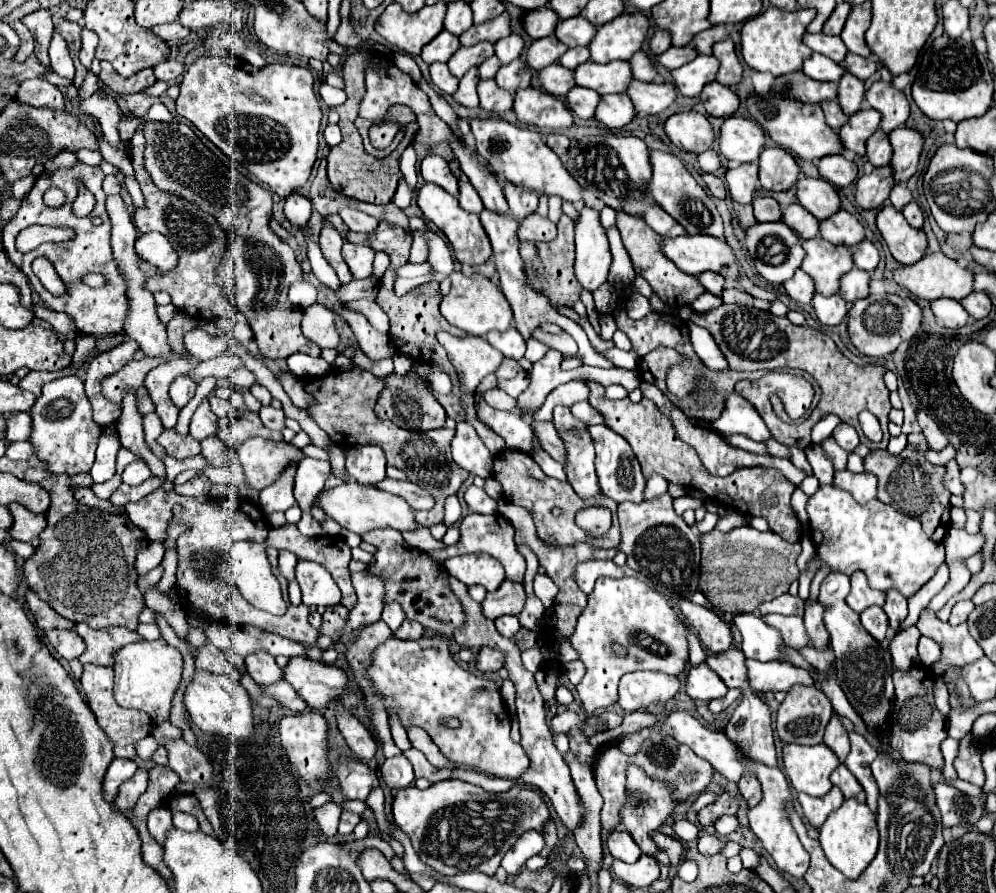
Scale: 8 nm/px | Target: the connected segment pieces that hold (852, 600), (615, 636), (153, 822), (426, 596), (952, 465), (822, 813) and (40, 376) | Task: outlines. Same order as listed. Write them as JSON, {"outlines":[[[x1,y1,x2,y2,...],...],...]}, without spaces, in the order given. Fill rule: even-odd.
{"outlines":[[[854,572,852,576,852,590,846,598,848,606,854,610,854,612,862,612,866,610,868,606,882,606,884,600,886,600,886,592,880,592,880,590,874,590,868,586,868,580,866,580,866,574,864,572]],[[598,578,588,604,578,618,578,626,568,642,578,650,586,666,586,676,576,686,582,706,588,713,606,709,618,700,618,682,626,672,658,670,666,674,682,674,688,664,688,626,680,620,666,598,638,578],[640,636,650,636,666,648,666,654,640,646],[614,642,626,648,626,656,614,652]],[[164,806,150,810,150,814,148,814,148,830,150,830,150,834,152,834,160,844,164,842,164,834,166,834,168,828,172,828,172,826,174,826,174,824,172,824,172,814,170,814,170,810,166,810]],[[372,530,362,536,368,544,376,546,378,552,374,552,368,570,374,576,380,576,384,580,384,604,398,602,406,614,408,620,420,622,425,629,440,634,444,638,452,638,454,630,464,624,464,610,460,604,460,598,450,590,448,572,442,564,436,564,426,552,420,552,406,544,400,532,396,530]],[[950,460,950,462,946,464,944,486,946,486,952,494,964,494,964,486,962,486,962,482,960,482,960,468,958,468,956,460]],[[834,786,828,794,824,794,820,798,814,798,808,794,798,794,798,802,800,802,808,822,814,828,820,828,824,824,824,820,828,818,828,814,844,802,844,794,840,794,840,790]],[[68,368,58,370,58,372,28,372,28,376,24,376,24,378,20,380,20,388,30,390,30,392,34,392,36,396,40,396,40,390,42,390,42,386,44,386,46,382,50,382,50,380,54,380,54,378,60,378,60,376,66,376,66,374,72,374,72,372,68,372]]]}

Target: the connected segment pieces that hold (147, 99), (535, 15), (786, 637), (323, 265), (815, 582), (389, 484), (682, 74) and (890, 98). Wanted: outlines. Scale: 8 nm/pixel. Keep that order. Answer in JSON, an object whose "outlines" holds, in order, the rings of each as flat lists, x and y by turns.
{"outlines":[[[132,94,132,98,128,98,128,102,118,102,122,112,126,116,136,116,136,118,144,118,148,108,152,104,158,104,162,102,160,98,152,98,152,96,146,96,146,94]],[[540,8,540,10,532,10,526,12,524,18,524,30,530,38,538,40,538,38,546,38,552,36,556,30,556,24,560,22,560,18,556,16,556,12,552,8]],[[768,614,768,618,764,618,764,622,776,630,780,630,782,640,792,646,794,650,798,650,800,646,810,644,810,638,806,634,804,622,800,616,776,616,776,614]],[[308,242,308,258,310,258,312,272,316,274,316,278,318,278,322,284,326,284,326,286,330,286,332,290,336,290,336,288,340,286,340,282,338,282,338,278,336,278,336,272,332,270,332,266,324,260,318,244]],[[823,566,815,574,812,580,812,588,810,588,810,600,816,600,818,598,820,585,822,581,830,574,831,570,828,566]],[[386,478,376,488,392,492,396,496,402,496,404,500,408,500,408,504,414,510,430,510,434,506,434,498,430,496,430,492,426,492,424,488,420,488,420,486,416,486,414,482,408,482,408,480,390,480,390,478]],[[698,54,698,58,694,58,690,64,680,66,672,72,674,86,684,96,698,96,708,82,716,80,718,68,720,68,720,62,716,56]],[[882,80,874,82,866,94,866,100,870,108,882,114,880,128,884,128,884,132,892,132,894,128,904,126,904,122,908,120,910,104,904,92,894,88,892,82,882,82]]]}

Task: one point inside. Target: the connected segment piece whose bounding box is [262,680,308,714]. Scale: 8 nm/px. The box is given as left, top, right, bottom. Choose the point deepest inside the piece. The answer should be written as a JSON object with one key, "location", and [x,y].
{"location":[283,692]}

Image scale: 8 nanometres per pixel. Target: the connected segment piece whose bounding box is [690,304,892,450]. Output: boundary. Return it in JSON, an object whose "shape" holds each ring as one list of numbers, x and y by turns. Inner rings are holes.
{"shape":[[720,304,718,308,712,308,708,312,694,312,690,318,696,326,706,328,716,344,720,346,722,354,726,356,728,364,736,372,752,372,752,370,774,370,774,368,798,368,814,376,818,382,822,394,820,402,810,414,810,418,802,424,787,424,777,417,773,410,770,398,764,398,764,412,757,412,770,430,773,438,781,444,805,449,811,444,812,426,820,422,828,414,836,414,842,418,842,422,848,422,850,426,856,428,860,442,866,444,870,450,886,450,888,446,888,412,890,412,890,400,888,400,888,388,884,386,884,366,878,364,866,364,858,366,850,362,834,344,834,340,820,330,814,330,810,326,794,326,788,318,778,318,770,312,762,312,756,308,748,306,738,306,738,304],[862,410,870,410,882,424,884,438,880,444,874,444,866,440,862,434,862,428,858,424,858,414]]}

